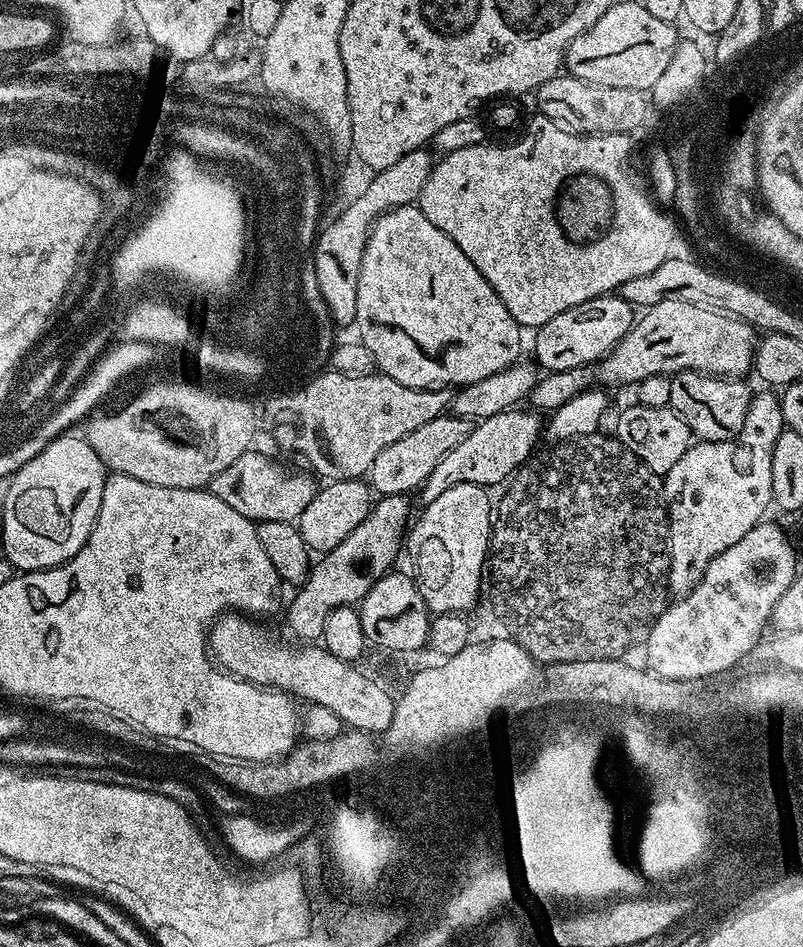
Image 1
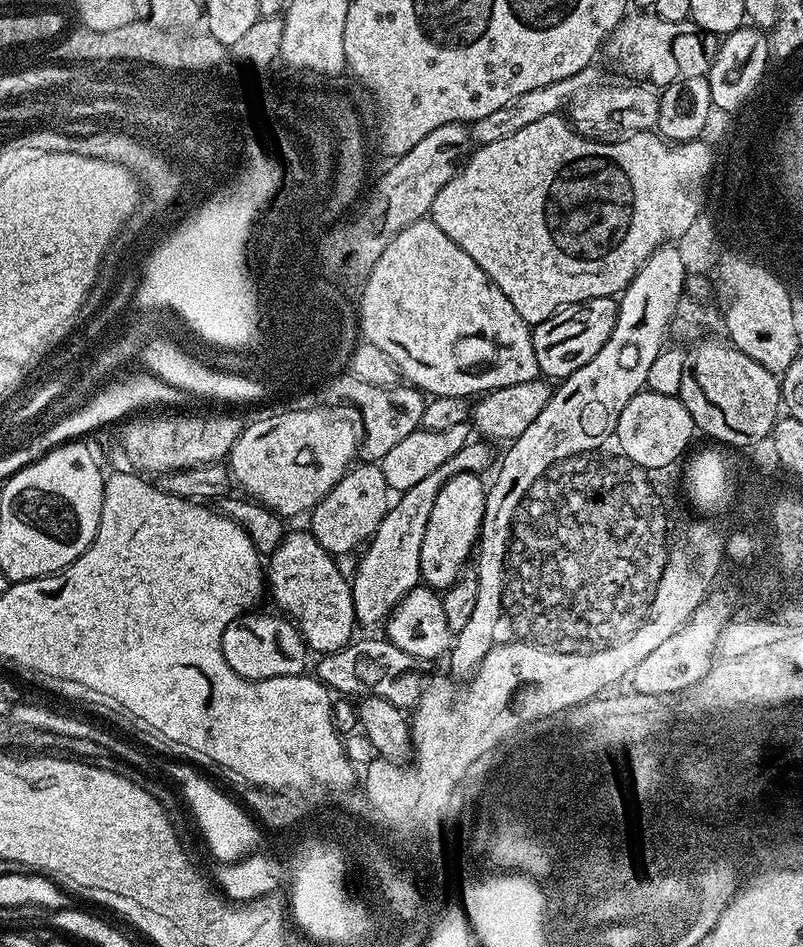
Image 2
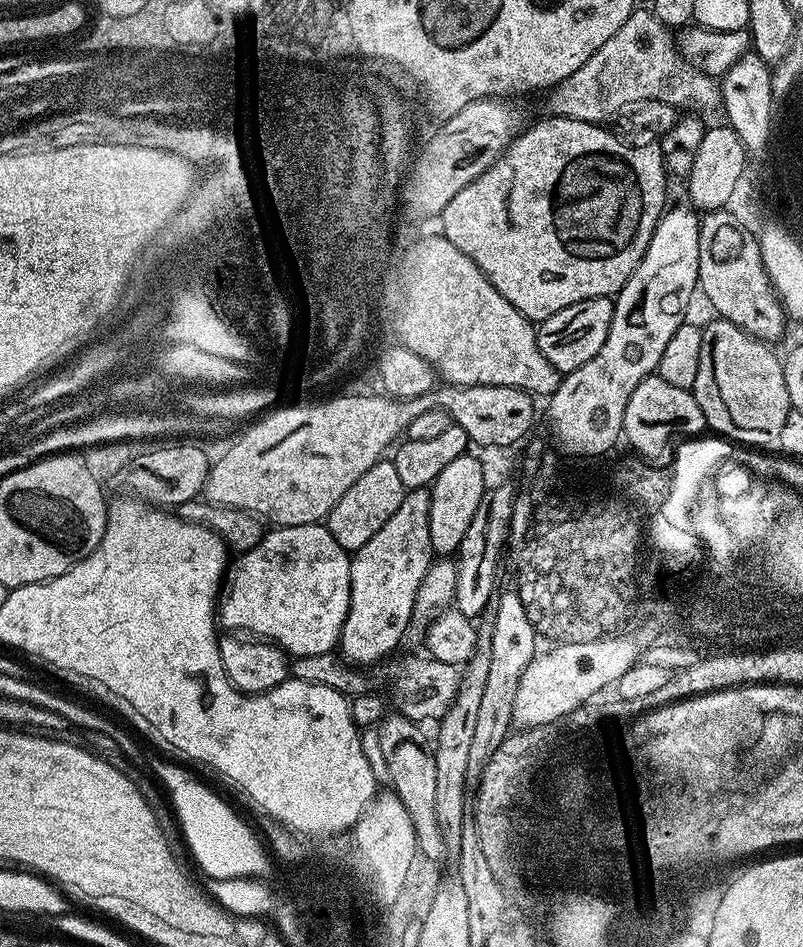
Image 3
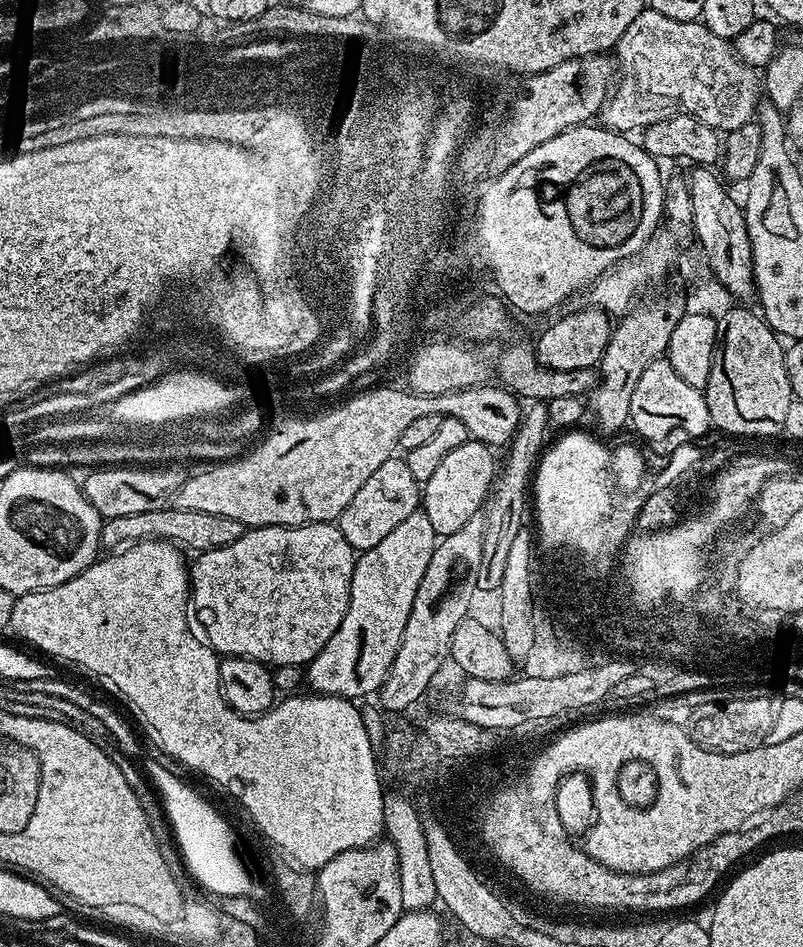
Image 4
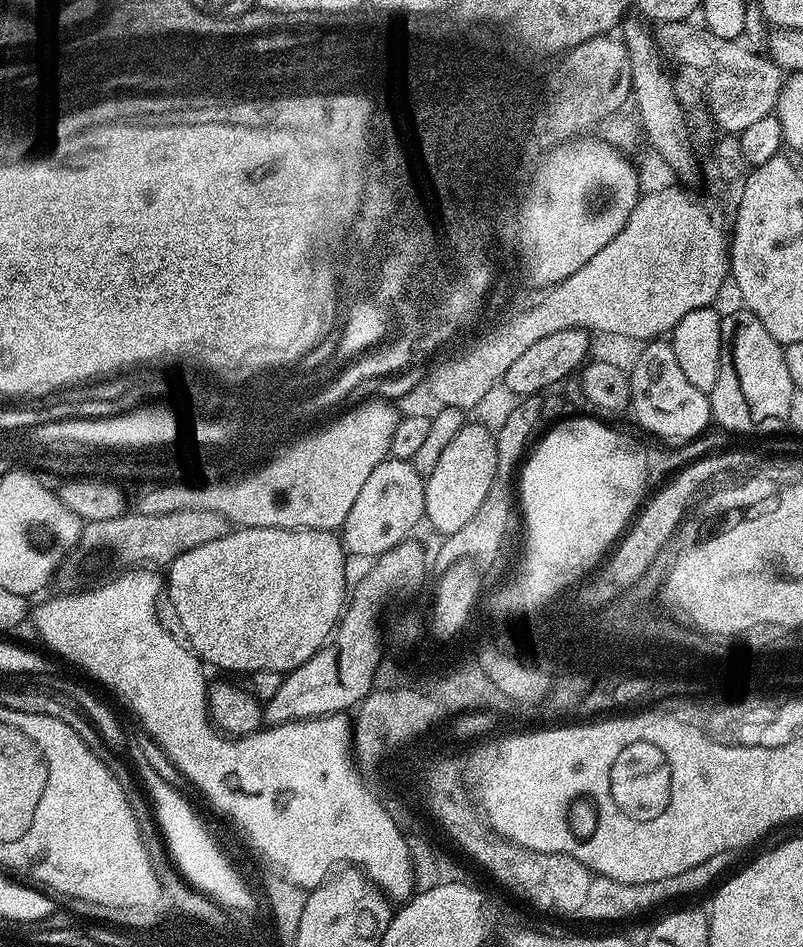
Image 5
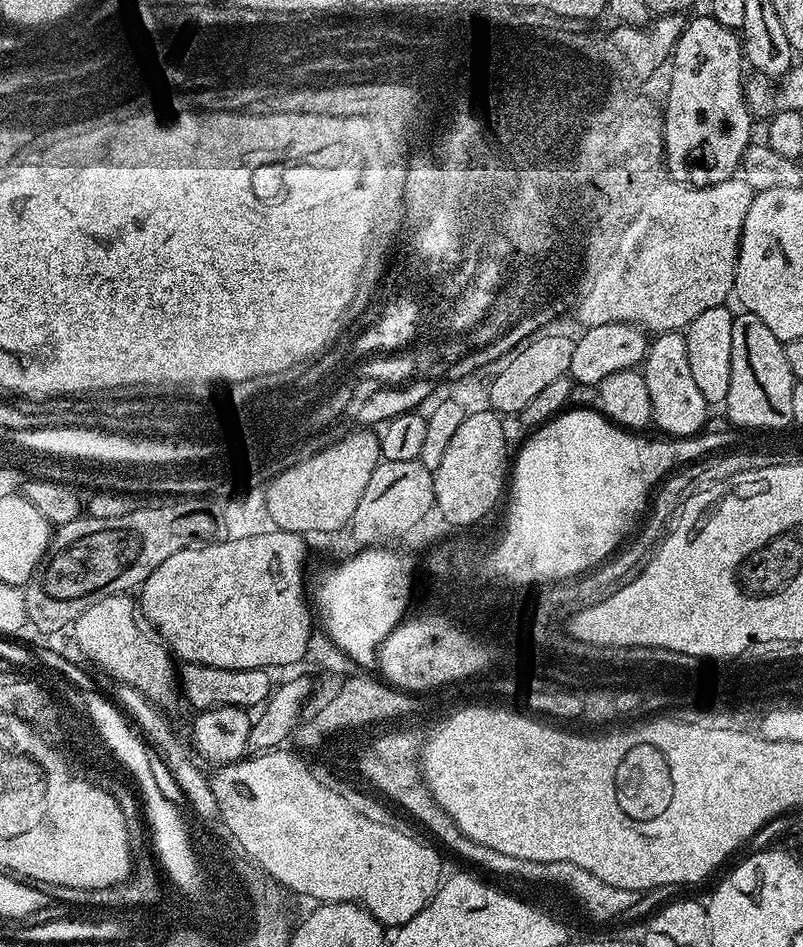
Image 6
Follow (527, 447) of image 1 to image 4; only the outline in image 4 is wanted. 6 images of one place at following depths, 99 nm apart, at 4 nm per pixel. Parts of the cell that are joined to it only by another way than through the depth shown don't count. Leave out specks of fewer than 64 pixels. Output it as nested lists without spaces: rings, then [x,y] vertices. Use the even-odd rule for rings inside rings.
[[[417,510],[405,518],[399,526],[394,526],[378,546],[370,546],[370,550],[359,553],[356,557],[352,585],[350,586],[350,602],[346,610],[346,618],[342,618],[342,626],[334,630],[330,642],[322,646],[320,653],[306,665],[306,684],[313,693],[321,696],[340,696],[343,700],[359,701],[359,696],[368,698],[379,693],[392,669],[394,658],[400,649],[400,643],[406,630],[406,618],[410,618],[410,606],[414,606],[414,594],[418,594],[418,585],[422,582],[422,574],[426,574],[426,566],[430,566],[430,557],[434,554],[438,537],[430,518],[423,511]]]

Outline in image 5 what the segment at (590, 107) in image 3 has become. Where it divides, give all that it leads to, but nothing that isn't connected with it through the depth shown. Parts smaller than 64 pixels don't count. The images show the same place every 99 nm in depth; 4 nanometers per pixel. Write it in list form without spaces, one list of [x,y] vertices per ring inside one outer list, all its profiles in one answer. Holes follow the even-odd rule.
[[[703,26],[683,28],[679,29],[681,32],[677,34],[676,41],[672,44],[672,56],[678,63],[700,72],[701,78],[704,79],[702,96],[708,99],[710,114],[722,128],[723,133],[738,136],[759,119],[773,115],[784,81],[784,72],[778,65],[763,53],[757,55],[755,49],[744,45],[741,41],[719,38],[716,34],[710,34]]]

